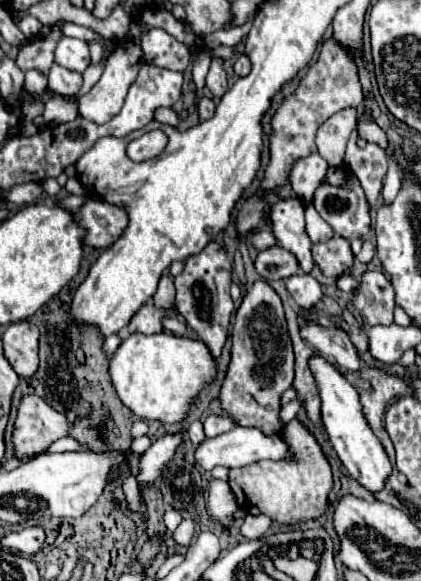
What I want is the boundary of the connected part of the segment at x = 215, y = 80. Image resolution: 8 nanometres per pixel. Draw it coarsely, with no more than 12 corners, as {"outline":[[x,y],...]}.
{"outline":[[212,59],[206,87],[222,97],[228,89],[222,59]]}

